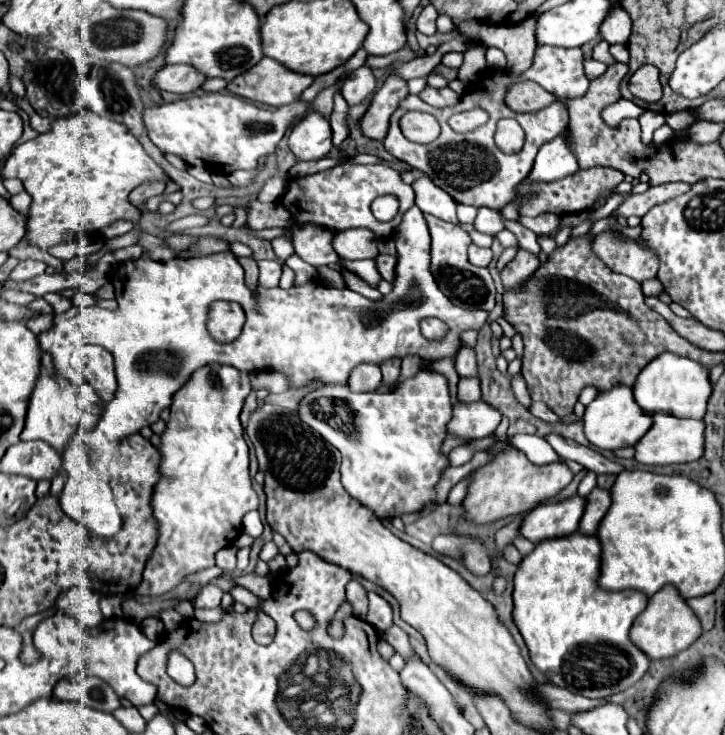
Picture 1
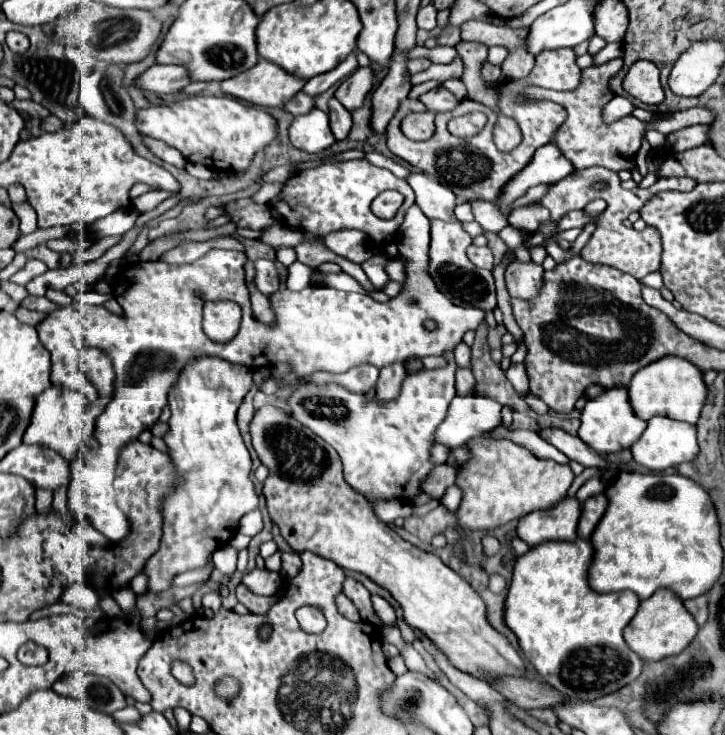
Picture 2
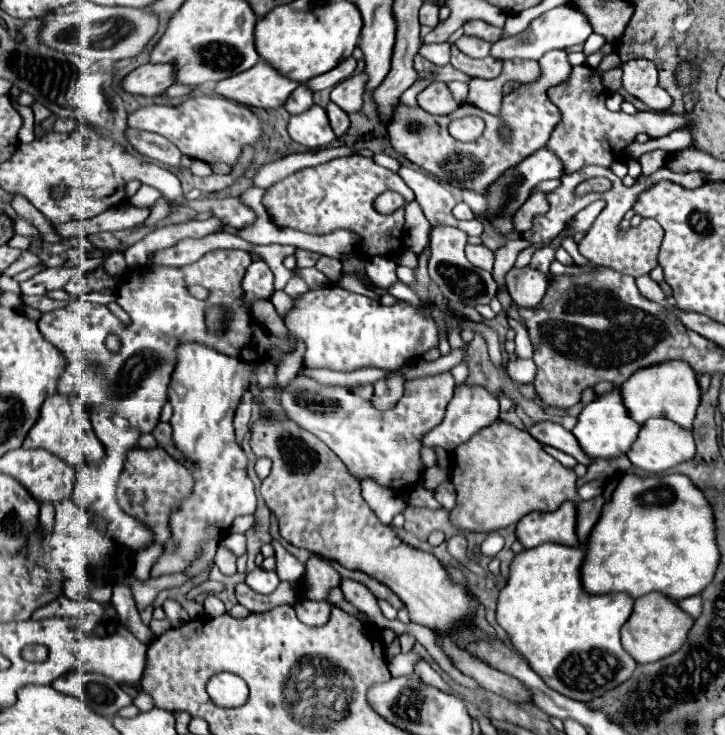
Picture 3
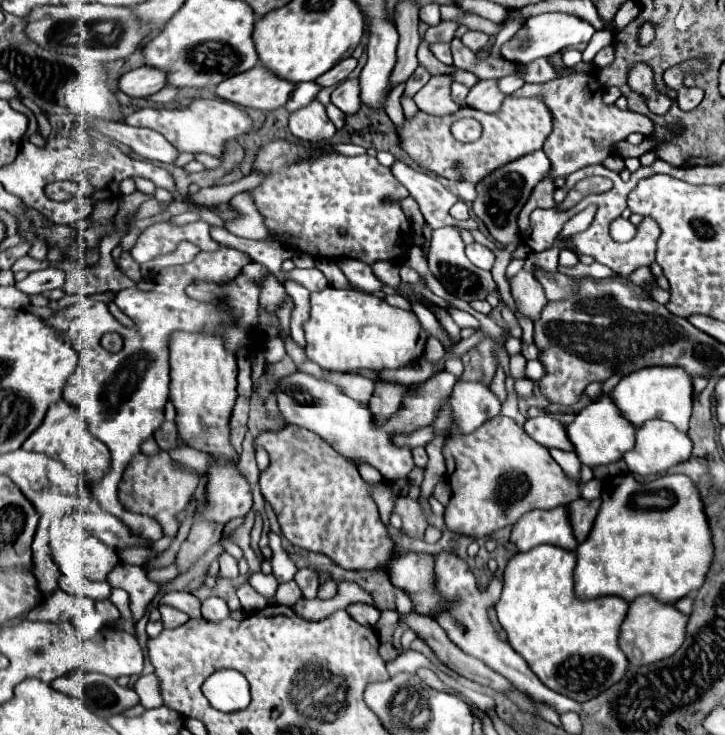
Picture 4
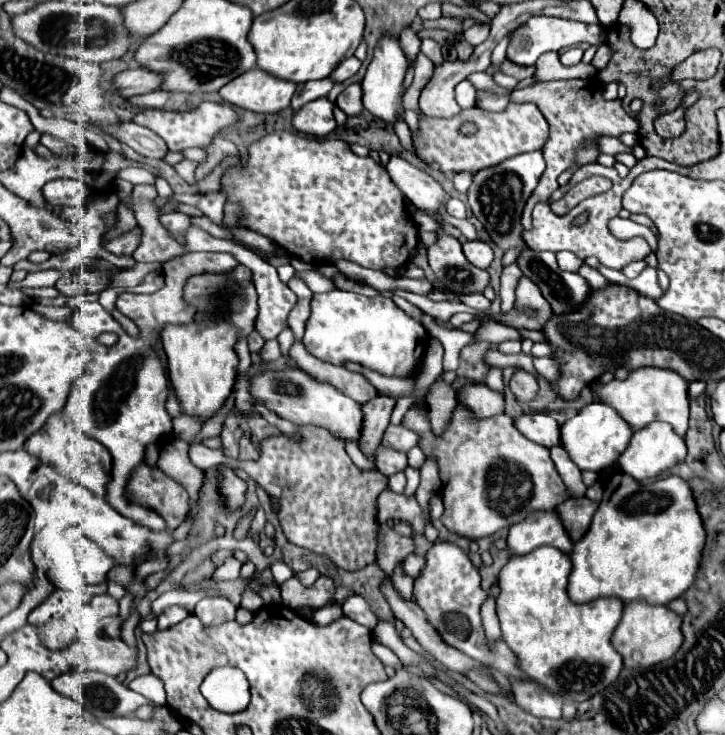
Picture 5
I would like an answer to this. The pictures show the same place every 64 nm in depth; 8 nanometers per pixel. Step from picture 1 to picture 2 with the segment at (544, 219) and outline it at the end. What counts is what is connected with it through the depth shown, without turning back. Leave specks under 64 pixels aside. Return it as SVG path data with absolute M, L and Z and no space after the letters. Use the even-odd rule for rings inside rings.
M530 204L530 206L514 210L508 220L518 230L536 232L540 228L540 224L544 224L544 222L550 220L550 212L546 208L542 208L540 204Z

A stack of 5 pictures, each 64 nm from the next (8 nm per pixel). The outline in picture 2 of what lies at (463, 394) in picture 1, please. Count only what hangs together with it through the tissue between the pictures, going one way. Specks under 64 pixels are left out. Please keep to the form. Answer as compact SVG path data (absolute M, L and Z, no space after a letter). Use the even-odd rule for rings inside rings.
M456 370L456 392L458 394L474 394L474 374L470 370Z

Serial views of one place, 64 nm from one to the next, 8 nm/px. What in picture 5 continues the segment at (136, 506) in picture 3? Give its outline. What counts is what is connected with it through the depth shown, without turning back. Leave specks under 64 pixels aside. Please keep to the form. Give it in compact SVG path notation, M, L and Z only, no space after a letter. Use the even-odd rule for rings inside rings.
M148 464L132 470L126 484L126 498L132 504L160 514L166 520L168 530L176 530L188 512L188 492L184 486Z

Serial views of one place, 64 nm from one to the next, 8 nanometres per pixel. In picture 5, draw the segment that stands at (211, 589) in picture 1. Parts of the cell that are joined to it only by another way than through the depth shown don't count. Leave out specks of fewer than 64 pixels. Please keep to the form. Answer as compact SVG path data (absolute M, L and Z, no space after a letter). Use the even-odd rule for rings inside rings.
M208 596L196 604L194 614L202 620L204 626L216 626L226 620L234 620L236 608L228 598L218 598L218 596Z

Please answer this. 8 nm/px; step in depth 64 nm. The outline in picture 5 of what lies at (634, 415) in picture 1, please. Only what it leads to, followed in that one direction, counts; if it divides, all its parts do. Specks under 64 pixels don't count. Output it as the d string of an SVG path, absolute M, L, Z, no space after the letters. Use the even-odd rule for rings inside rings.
M592 402L584 406L574 418L570 418L566 424L562 424L562 446L570 454L570 458L578 464L580 470L592 470L600 472L608 466L612 466L620 454L628 448L632 438L632 428L626 420L620 418L620 414L604 404L604 402Z

